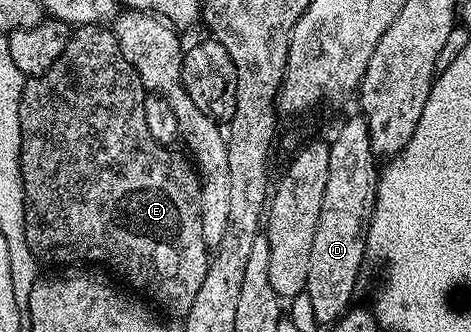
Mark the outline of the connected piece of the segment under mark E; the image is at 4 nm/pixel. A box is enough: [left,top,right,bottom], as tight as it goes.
[18,25,210,316]

